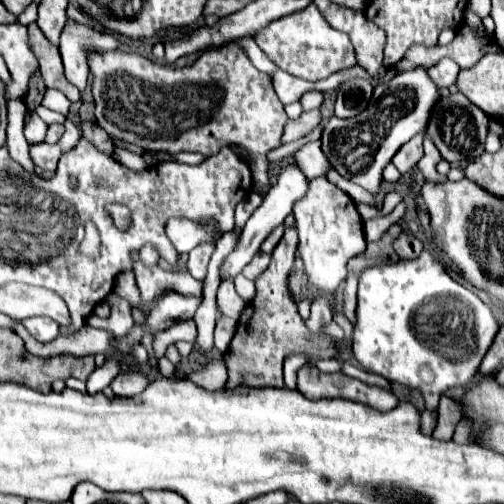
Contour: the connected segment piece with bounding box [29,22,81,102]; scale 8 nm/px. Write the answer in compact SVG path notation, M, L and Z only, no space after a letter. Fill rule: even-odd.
M35 22L29 24L29 46L37 54L45 86L63 92L71 102L79 102L81 100L79 90L75 90L75 86L71 86L63 74L59 48L51 46L51 42L47 42L47 38L43 38L43 32L39 30L39 26Z

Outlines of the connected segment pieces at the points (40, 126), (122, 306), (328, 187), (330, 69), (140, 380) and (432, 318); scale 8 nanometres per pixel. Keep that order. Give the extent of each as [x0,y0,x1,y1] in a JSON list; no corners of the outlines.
[[25,112,47,144],[87,294,133,338],[293,178,365,290],[253,4,357,80],[111,372,149,398],[353,250,499,412]]

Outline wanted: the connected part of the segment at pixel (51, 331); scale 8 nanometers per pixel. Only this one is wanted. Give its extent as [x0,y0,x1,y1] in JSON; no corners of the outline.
[21,316,59,342]

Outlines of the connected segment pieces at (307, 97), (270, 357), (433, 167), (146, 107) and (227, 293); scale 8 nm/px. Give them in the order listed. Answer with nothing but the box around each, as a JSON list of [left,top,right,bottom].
[[301,92,323,110],[223,228,341,390],[417,138,445,182],[89,42,287,186],[218,280,245,320]]

